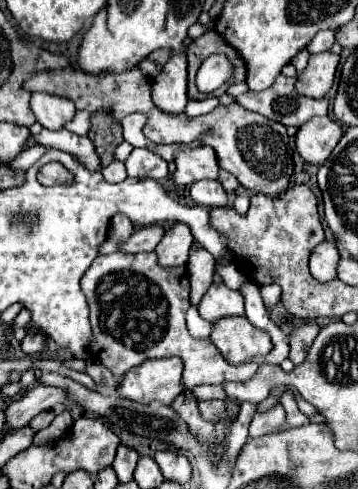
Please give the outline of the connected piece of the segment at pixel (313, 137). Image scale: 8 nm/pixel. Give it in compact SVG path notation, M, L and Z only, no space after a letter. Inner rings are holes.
M314 117L298 129L296 147L304 161L322 165L330 157L340 137L342 129L340 125L336 125L336 121L332 121L330 117Z

